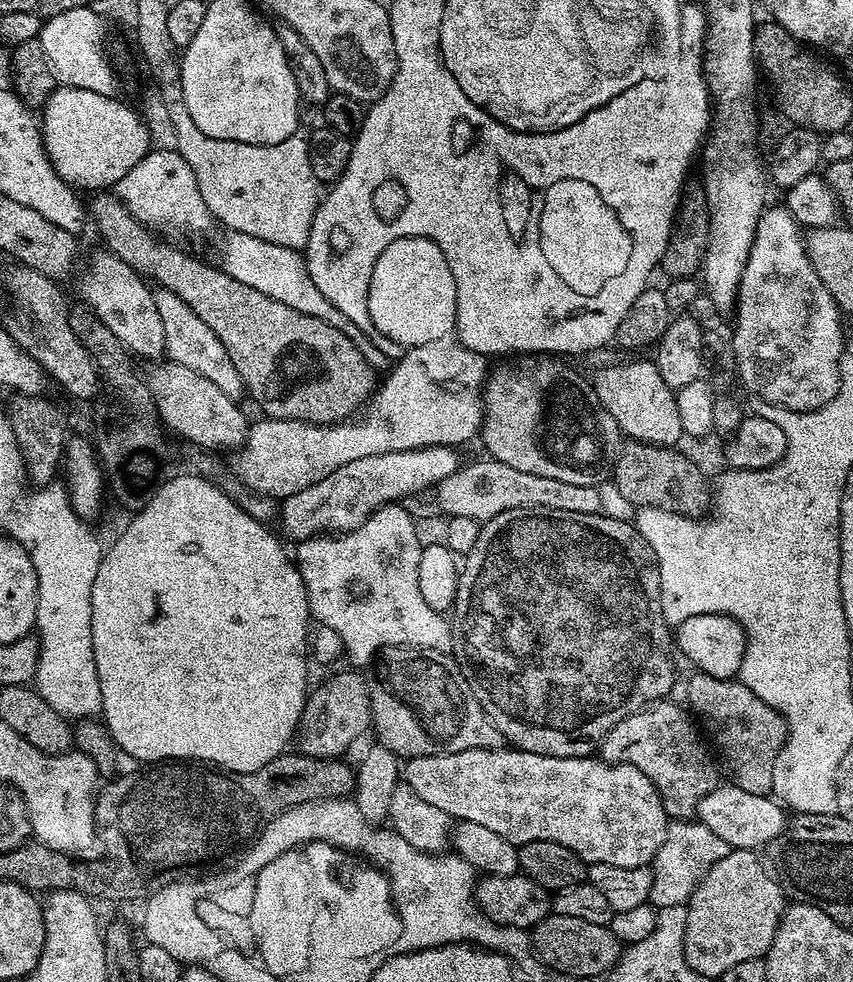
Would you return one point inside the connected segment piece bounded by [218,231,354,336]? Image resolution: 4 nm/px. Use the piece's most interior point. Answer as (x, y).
(279, 272)

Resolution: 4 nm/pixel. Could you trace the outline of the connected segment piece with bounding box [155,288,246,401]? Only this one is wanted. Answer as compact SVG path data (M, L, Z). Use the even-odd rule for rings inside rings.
M160 288L155 297L158 314L162 314L164 351L167 359L171 363L186 366L186 370L194 370L194 374L202 378L210 378L210 382L214 382L214 386L218 386L222 394L226 394L231 400L239 401L240 395L243 397L246 389L238 370L234 370L234 362L230 362L230 354L226 354L226 346L222 346L218 334L214 334L214 330L210 330L210 326L206 326L206 322L202 322L202 318L198 318L198 314L194 314L194 310L190 310L190 306L186 306L186 302L182 302L176 292Z

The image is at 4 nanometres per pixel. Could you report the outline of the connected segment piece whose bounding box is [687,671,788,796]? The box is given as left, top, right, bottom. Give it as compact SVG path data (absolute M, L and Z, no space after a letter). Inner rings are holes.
M693 671L691 675L688 680L687 707L710 740L712 735L711 743L720 747L736 779L733 780L735 787L746 790L746 794L769 795L774 786L774 758L778 758L788 737L787 722L778 714L778 710L766 706L766 702L762 702L762 698L741 684L739 679L723 680L698 671Z

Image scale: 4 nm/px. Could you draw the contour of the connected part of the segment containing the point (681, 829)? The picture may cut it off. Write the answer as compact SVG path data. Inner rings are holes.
M678 820L669 823L668 833L658 850L658 854L652 859L652 885L648 895L648 903L659 910L666 906L678 906L687 904L694 890L710 874L710 866L714 862L722 862L729 851L728 844L714 834L706 825L692 820Z

